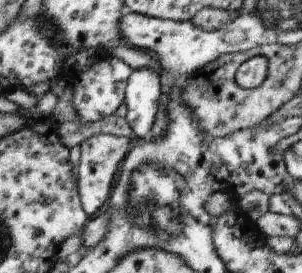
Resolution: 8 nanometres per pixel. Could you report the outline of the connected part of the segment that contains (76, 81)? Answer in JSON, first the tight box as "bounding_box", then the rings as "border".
{"bounding_box":[66,55,133,122],"border":[[[102,55],[101,59],[94,58],[94,64],[84,72],[74,72],[72,77],[66,77],[72,85],[72,102],[80,119],[96,122],[112,116],[123,103],[127,80],[133,71],[126,62],[119,58]]]}

